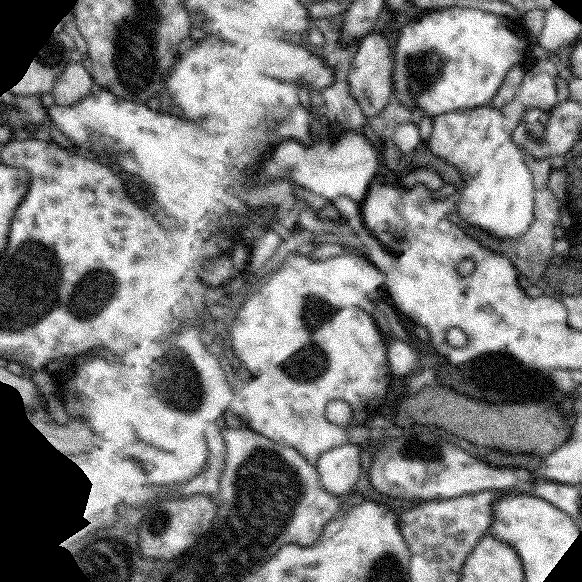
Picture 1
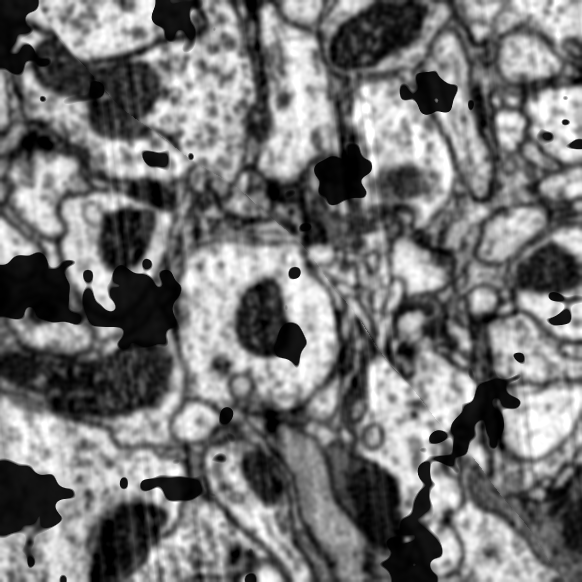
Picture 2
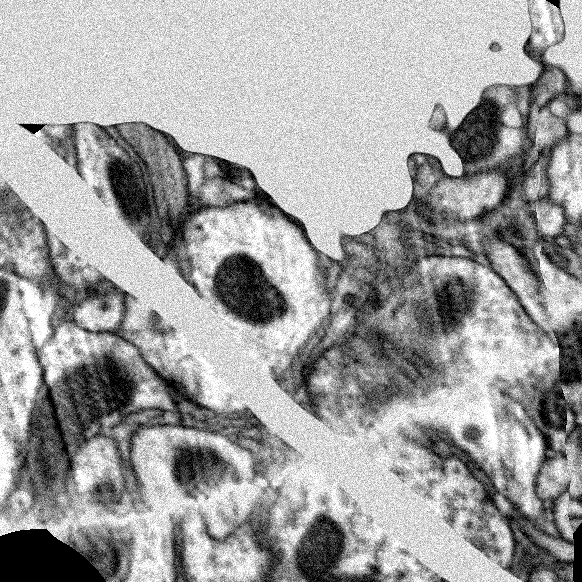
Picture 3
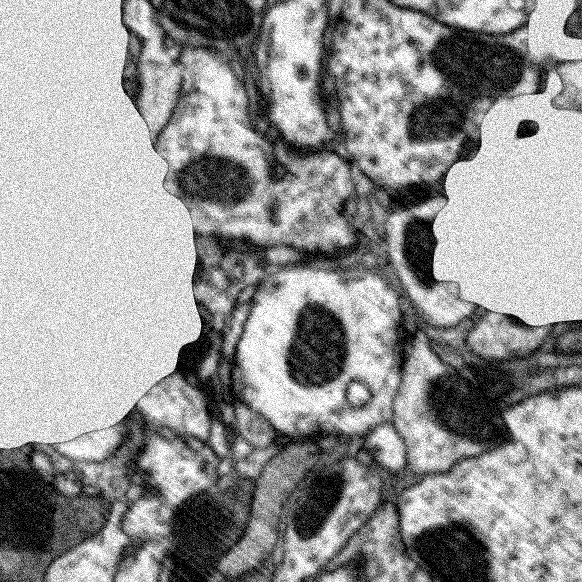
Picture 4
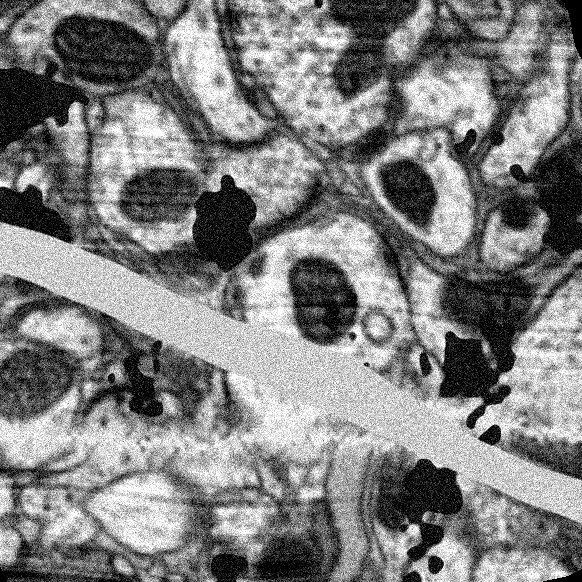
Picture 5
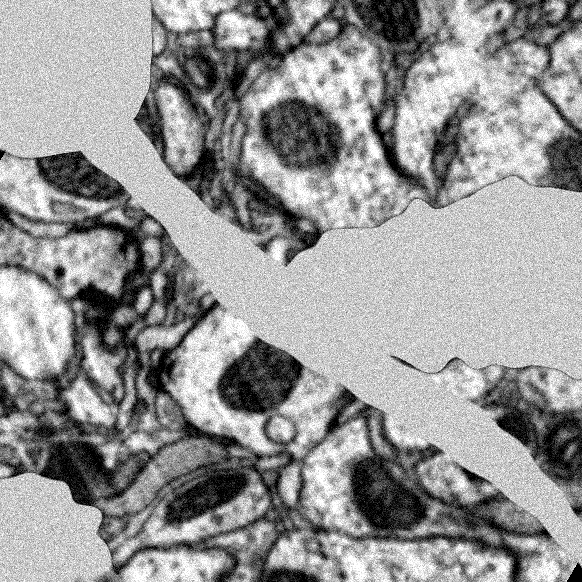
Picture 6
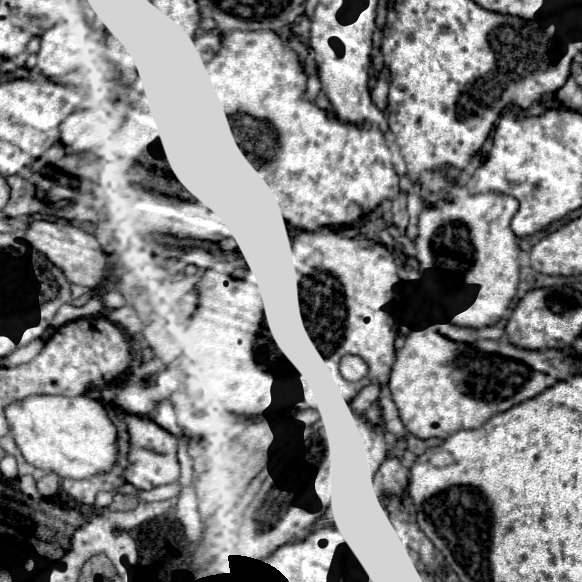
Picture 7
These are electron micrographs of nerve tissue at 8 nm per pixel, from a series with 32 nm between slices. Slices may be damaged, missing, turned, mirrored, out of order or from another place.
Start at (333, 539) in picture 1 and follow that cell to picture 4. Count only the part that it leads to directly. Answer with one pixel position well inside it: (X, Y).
(534, 541)

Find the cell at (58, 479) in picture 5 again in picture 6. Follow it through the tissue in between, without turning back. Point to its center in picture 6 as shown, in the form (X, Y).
(103, 259)

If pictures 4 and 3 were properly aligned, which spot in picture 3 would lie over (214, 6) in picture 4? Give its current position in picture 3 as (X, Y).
(577, 355)

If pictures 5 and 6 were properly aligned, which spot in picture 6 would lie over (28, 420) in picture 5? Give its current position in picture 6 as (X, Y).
(53, 185)

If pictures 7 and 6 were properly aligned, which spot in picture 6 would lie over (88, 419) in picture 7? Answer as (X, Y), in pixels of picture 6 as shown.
(62, 330)

